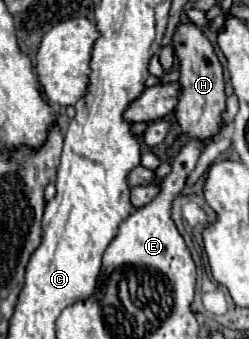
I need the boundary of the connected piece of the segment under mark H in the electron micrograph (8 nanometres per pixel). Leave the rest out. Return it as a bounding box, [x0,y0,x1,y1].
[172,22,226,140]

